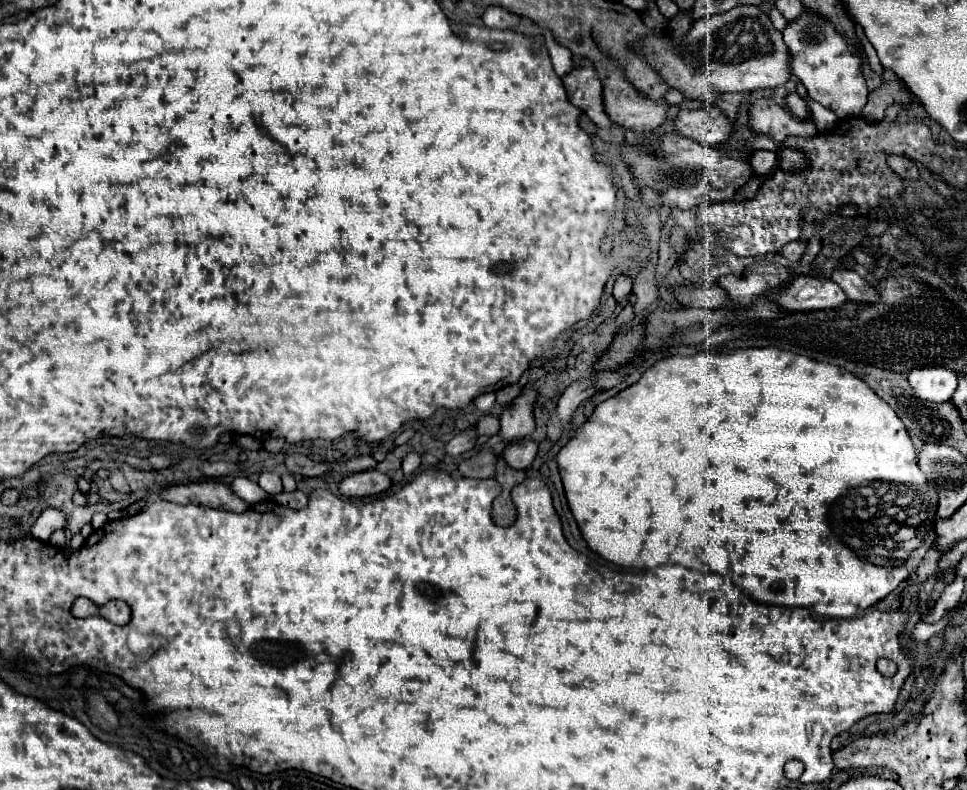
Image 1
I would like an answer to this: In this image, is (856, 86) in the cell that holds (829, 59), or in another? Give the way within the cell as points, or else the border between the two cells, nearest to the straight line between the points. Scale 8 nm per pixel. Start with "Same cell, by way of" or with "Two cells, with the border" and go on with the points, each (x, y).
Same cell, by way of (847, 78)

